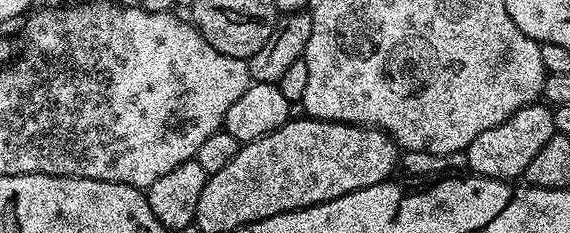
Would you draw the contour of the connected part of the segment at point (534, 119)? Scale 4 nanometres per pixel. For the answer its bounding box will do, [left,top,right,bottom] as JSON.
[465,103,554,181]

